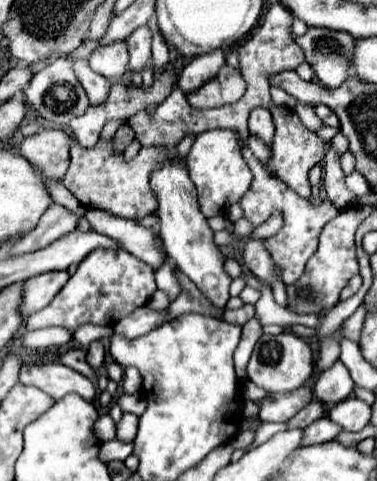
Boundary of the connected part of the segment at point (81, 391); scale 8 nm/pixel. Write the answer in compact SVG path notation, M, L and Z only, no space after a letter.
M29 363L21 367L19 381L23 385L33 385L51 395L53 399L61 399L69 393L81 395L85 401L95 401L97 389L95 385L83 377L81 373L61 365L61 363Z

